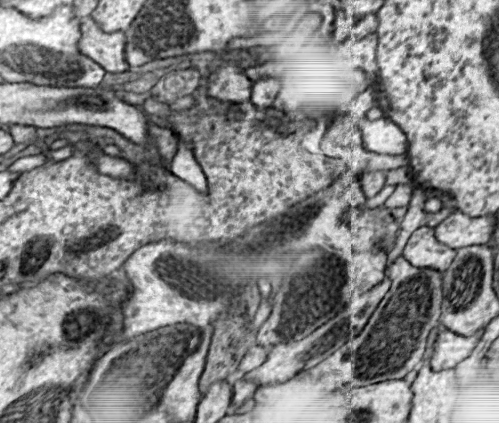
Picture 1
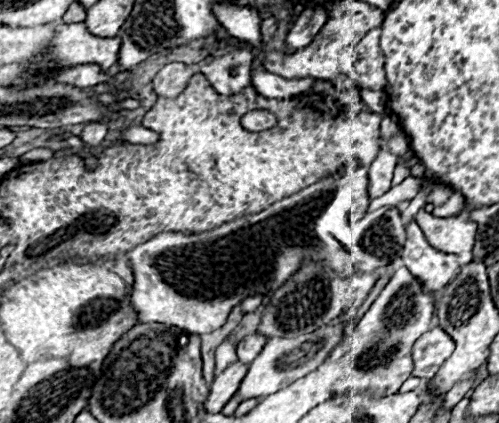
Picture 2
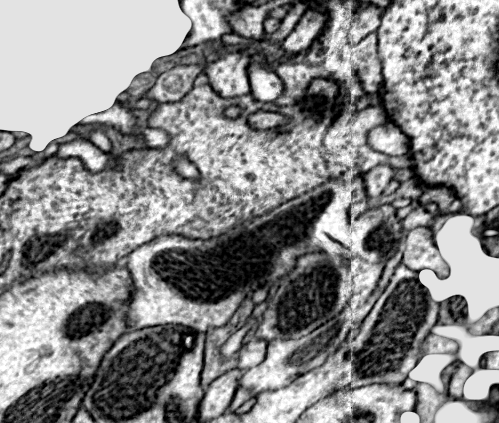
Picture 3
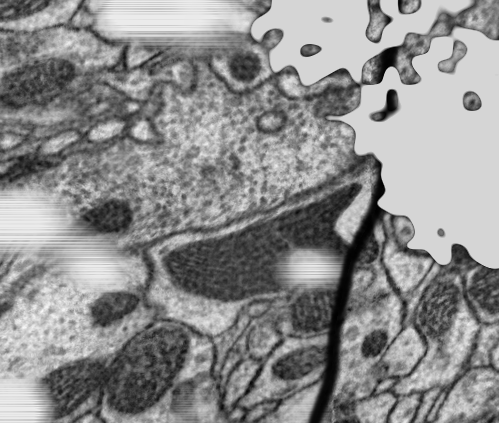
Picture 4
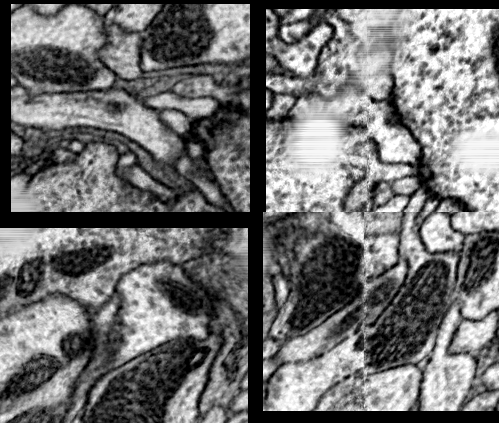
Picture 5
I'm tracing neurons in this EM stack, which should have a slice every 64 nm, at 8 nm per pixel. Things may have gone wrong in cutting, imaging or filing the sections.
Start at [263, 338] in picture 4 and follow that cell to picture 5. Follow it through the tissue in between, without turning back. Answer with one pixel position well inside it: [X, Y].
[269, 350]

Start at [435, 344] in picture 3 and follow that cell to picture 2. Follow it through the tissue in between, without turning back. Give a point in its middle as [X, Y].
[437, 346]

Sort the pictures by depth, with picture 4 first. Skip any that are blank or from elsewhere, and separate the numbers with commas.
4, 2, 3, 1, 5

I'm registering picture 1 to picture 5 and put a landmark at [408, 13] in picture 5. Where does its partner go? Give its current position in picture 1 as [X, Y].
[392, 4]

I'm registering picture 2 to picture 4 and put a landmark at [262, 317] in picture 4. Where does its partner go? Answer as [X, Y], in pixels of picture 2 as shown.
[252, 316]

